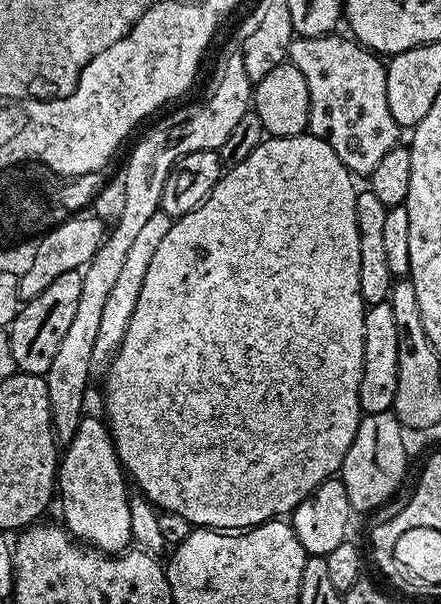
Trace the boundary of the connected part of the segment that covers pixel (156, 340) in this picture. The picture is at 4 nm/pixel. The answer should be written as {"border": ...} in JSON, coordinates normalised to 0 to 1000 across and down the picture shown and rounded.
{"border":[[[698,219],[678,225],[651,225],[649,228],[603,227],[599,235],[560,258],[542,272],[517,276],[503,286],[501,295],[488,305],[488,311],[469,328],[433,351],[392,366],[379,391],[361,404],[342,439],[333,444],[333,459],[324,462],[324,478],[315,482],[315,497],[306,503],[306,517],[297,523],[297,536],[288,536],[288,556],[279,556],[279,570],[265,578],[265,588],[249,596],[238,624],[238,685],[243,704],[256,720],[256,740],[265,743],[265,758],[277,773],[288,780],[317,816],[333,821],[333,828],[347,831],[358,846],[376,844],[397,854],[415,854],[440,874],[469,877],[499,877],[503,881],[544,881],[571,877],[576,871],[592,871],[601,864],[617,864],[639,854],[662,853],[667,841],[692,826],[712,808],[728,798],[757,790],[773,776],[773,763],[787,755],[787,742],[805,728],[810,705],[823,690],[814,669],[814,629],[823,616],[823,536],[828,535],[828,498],[814,483],[814,377],[805,371],[805,331],[810,329],[812,310],[800,310],[803,290],[760,258],[751,238],[723,232],[714,224]]]}

